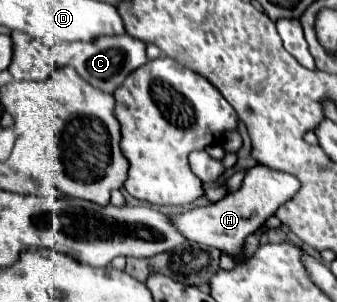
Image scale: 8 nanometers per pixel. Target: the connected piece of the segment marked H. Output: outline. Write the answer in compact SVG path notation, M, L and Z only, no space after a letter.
M256 164L246 170L238 192L232 192L208 206L196 206L182 214L170 214L168 218L172 220L172 224L176 224L176 228L180 228L180 232L184 232L188 240L214 246L228 254L240 254L244 238L256 232L268 216L272 216L286 200L290 200L298 192L298 188L300 182L292 174Z

